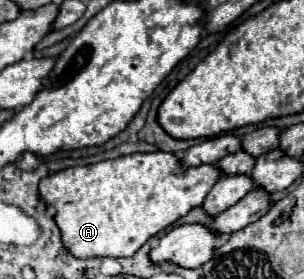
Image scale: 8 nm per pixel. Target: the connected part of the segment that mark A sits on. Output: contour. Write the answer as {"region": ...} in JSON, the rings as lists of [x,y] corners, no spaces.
{"region":[[[157,150],[59,170],[41,180],[39,192],[47,206],[55,208],[63,244],[73,256],[121,258],[133,256],[151,236],[175,224],[195,206],[201,206],[219,178],[221,172],[215,164],[183,168],[173,152]]]}

